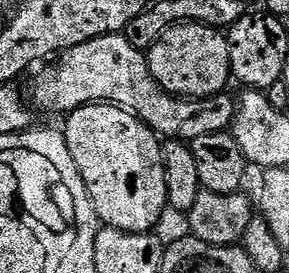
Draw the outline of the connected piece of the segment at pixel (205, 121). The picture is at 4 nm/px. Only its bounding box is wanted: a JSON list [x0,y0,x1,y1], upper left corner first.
[31,33,238,143]

